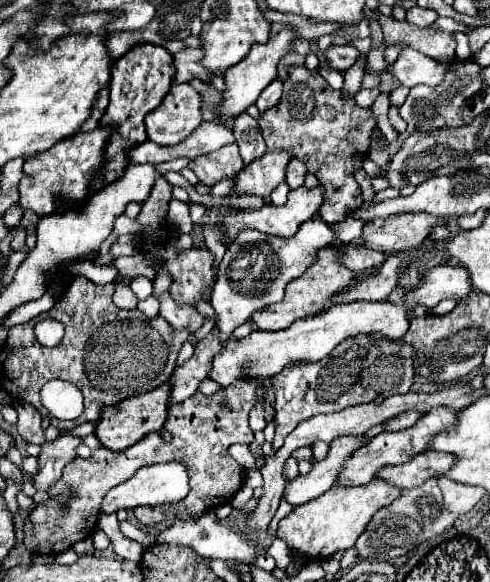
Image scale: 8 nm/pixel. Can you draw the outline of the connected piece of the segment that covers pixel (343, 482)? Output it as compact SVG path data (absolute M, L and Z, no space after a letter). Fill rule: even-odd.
M439 407L433 409L429 413L425 413L413 427L405 429L405 431L397 431L397 433L379 433L377 437L373 437L367 445L359 447L347 461L345 467L341 467L341 475L337 475L337 483L335 487L351 487L351 485L367 485L375 473L385 467L385 465L397 465L397 463L405 463L409 461L413 455L421 453L427 449L429 439L433 439L437 433L451 429L455 423L457 411L447 409L447 407Z

